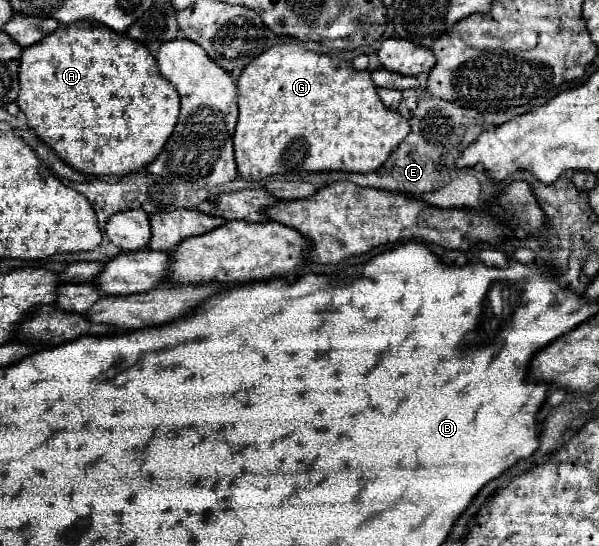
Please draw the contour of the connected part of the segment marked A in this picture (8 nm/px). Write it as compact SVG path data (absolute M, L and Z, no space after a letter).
M77 22L77 24L71 24L71 26L61 24L51 36L45 36L37 44L27 46L23 56L21 56L21 66L19 66L19 86L21 86L21 90L19 90L17 104L29 120L29 128L47 146L51 146L53 152L65 164L69 164L77 172L83 172L83 174L89 174L89 176L125 176L125 174L139 172L143 168L147 168L147 164L151 164L151 160L155 160L155 156L163 150L163 144L171 136L180 112L179 94L175 92L173 84L167 84L167 80L163 80L163 76L159 76L159 68L155 64L155 58L153 58L151 52L147 52L147 48L143 44L139 44L137 40L131 40L127 34L117 34L117 32L107 30L103 26L91 26L91 24L85 24L85 22Z

